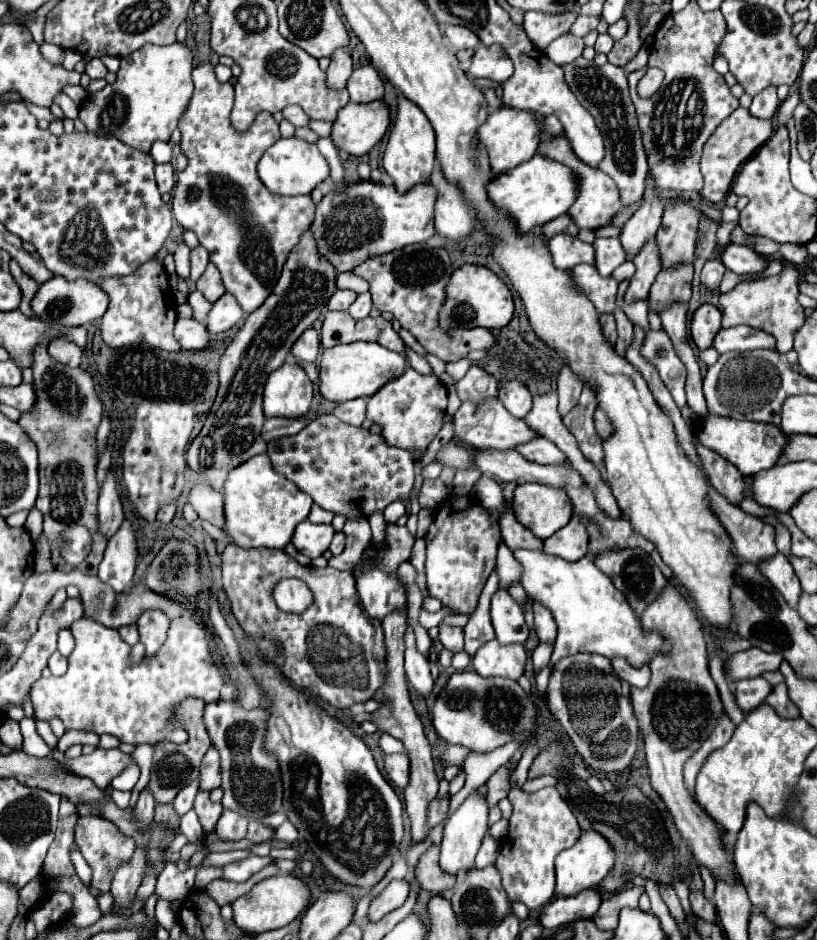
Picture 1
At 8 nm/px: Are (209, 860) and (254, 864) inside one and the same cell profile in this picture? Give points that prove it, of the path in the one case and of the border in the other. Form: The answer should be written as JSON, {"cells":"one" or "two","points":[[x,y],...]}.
{"cells":"two","points":[[221,867],[226,866],[226,864],[230,864],[232,862],[236,862],[238,860],[244,860],[244,858],[249,858],[253,855]]}

